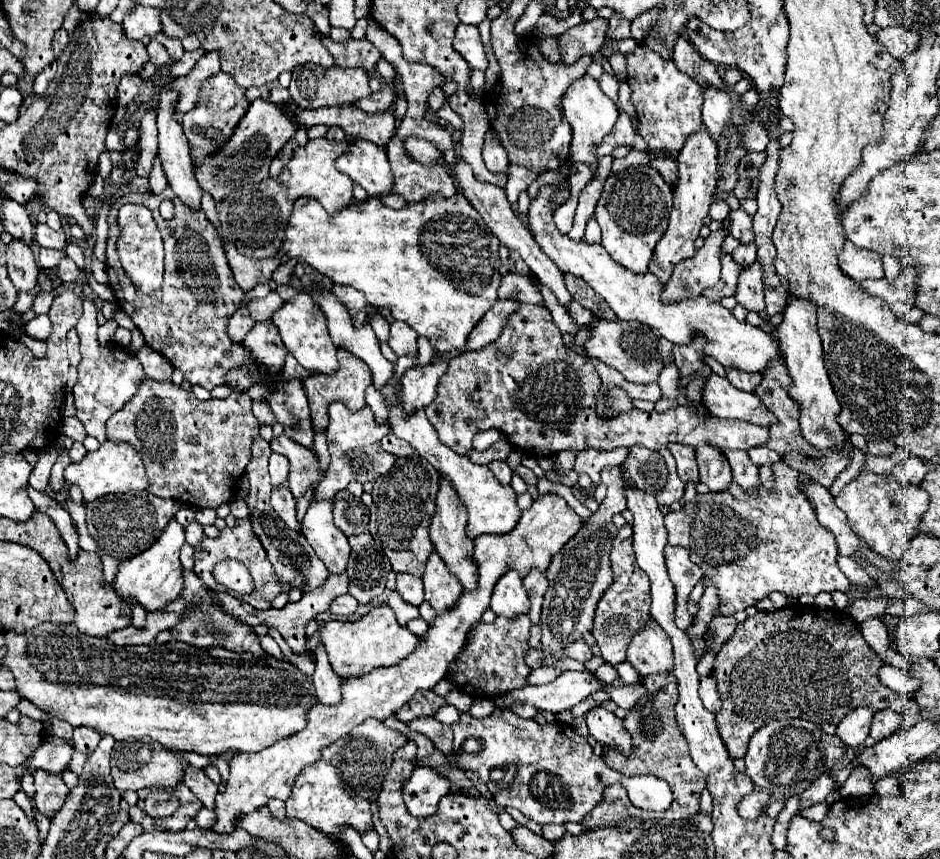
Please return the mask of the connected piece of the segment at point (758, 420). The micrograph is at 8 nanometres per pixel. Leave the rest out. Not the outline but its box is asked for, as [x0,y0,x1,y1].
[701,373,777,427]

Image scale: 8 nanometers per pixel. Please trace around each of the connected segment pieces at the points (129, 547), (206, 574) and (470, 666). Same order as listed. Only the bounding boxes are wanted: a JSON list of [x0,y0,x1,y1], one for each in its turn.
[[87,491,179,561],[193,517,291,611],[447,615,531,697]]

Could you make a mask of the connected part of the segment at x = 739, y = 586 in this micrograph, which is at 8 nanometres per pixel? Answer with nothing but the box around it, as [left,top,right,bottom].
[665,461,849,615]

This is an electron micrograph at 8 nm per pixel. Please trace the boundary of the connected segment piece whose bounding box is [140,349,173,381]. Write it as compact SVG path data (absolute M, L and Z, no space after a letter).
M152 349L152 359L140 360L145 374L157 381L171 379L173 366L163 355Z

